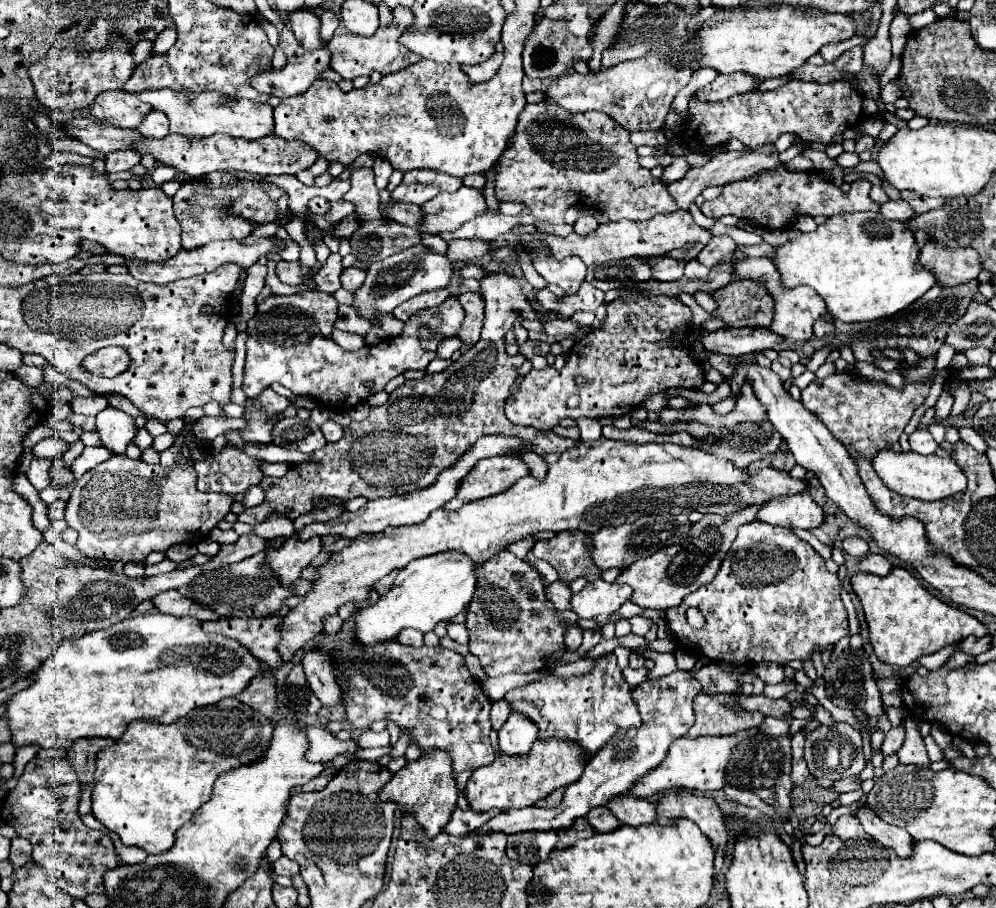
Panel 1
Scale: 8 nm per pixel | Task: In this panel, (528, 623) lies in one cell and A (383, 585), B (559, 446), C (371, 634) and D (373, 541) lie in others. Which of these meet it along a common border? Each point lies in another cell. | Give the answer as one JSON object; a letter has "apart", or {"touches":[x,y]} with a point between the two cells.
{"A":"apart","B":"apart","C":{"touches":[475,587]},"D":{"touches":[493,557]}}

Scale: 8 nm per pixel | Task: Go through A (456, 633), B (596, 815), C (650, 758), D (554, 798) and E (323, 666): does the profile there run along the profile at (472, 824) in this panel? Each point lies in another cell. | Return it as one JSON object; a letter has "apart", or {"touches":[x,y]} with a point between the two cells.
{"A":"apart","B":"apart","C":{"touches":[488,821]},"D":"apart","E":"apart"}

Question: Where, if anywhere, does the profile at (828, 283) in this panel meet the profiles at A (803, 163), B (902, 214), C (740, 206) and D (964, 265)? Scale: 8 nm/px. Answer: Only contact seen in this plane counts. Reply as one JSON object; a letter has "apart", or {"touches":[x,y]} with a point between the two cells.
{"A":"apart","B":{"touches":[892,219]},"C":{"touches":[854,211]},"D":{"touches":[926,267]}}

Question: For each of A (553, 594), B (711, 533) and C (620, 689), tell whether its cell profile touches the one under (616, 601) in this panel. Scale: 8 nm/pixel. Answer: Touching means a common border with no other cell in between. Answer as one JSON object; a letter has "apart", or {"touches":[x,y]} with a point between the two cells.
{"A":{"touches":[569,601]},"B":{"touches":[627,585]},"C":"apart"}

